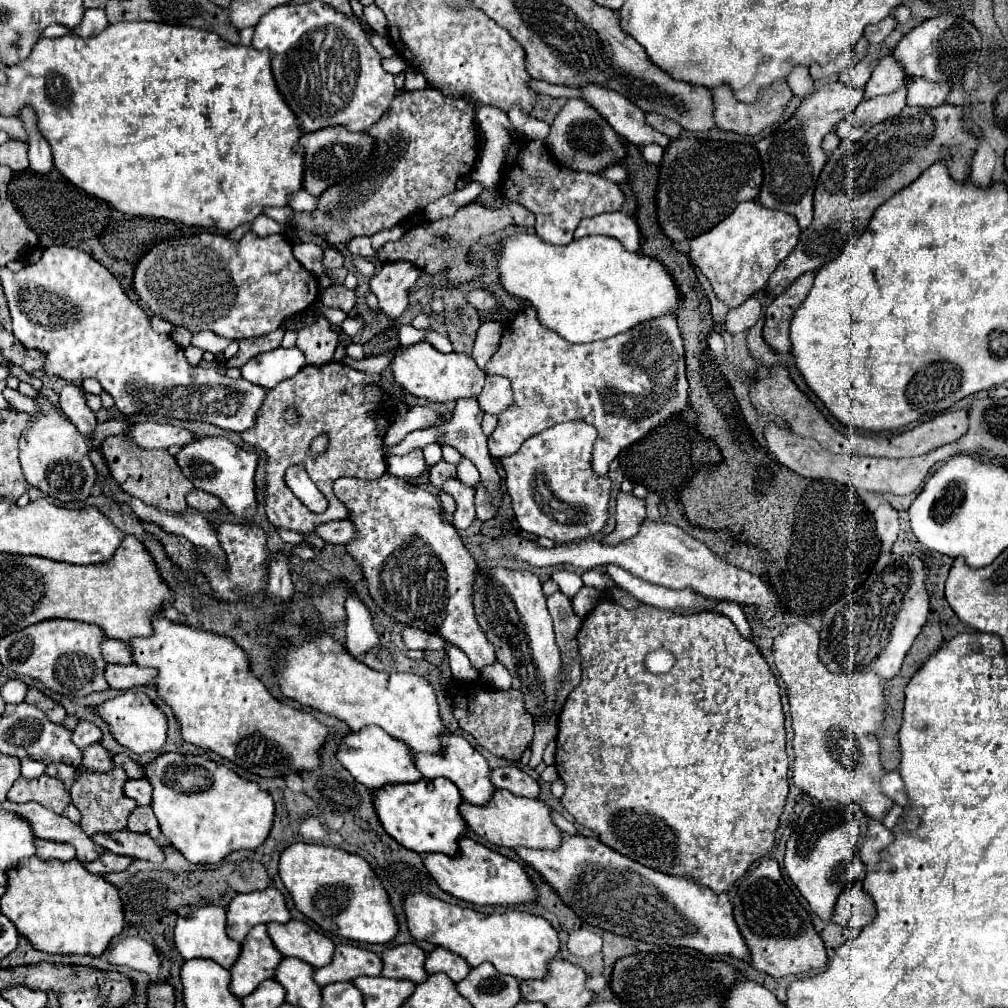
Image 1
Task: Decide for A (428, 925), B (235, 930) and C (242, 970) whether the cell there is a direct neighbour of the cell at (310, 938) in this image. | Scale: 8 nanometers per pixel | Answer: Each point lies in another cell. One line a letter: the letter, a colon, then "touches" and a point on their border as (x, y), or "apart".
A: apart
B: touches (279, 922)
C: touches (272, 941)

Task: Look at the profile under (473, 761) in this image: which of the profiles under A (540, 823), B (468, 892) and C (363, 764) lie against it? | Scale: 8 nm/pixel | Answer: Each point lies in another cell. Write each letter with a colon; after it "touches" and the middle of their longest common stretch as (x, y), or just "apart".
A: touches (480, 804)
B: apart
C: touches (415, 766)

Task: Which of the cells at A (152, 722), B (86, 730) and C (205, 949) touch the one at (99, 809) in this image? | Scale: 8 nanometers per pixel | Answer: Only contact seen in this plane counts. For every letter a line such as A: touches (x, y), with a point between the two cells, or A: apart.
A: apart
B: apart
C: apart

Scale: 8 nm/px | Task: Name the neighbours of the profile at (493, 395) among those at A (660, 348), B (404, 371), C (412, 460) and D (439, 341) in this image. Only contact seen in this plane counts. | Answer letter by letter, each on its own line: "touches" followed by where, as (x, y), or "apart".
A: touches (511, 389)
B: touches (483, 386)
C: apart
D: apart

